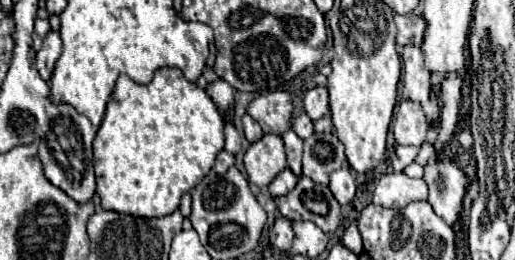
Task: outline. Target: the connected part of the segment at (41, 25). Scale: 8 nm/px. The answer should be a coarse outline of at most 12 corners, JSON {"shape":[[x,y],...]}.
{"shape":[[35,19],[33,49],[39,51],[51,31],[47,19]]}

